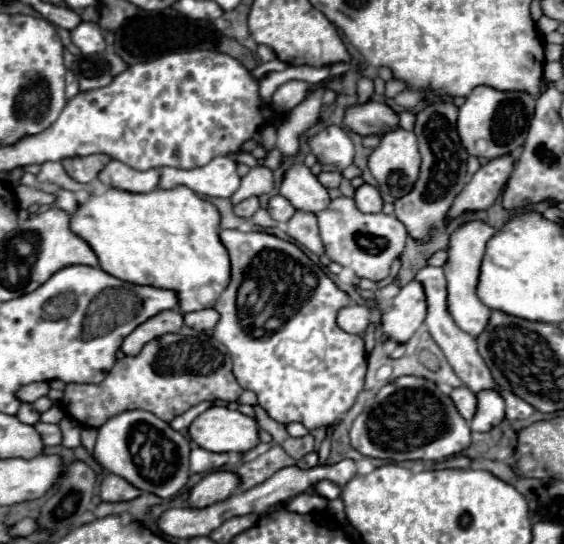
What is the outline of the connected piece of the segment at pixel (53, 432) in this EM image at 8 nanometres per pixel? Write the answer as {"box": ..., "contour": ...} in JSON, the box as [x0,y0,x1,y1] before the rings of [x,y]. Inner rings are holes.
{"box":[34,421,62,447],"contour":[[[40,421],[40,423],[36,423],[34,427],[36,427],[36,431],[42,435],[42,441],[44,441],[48,447],[62,443],[62,431],[60,431],[58,425],[48,425],[48,423],[42,423],[42,421]]]}

